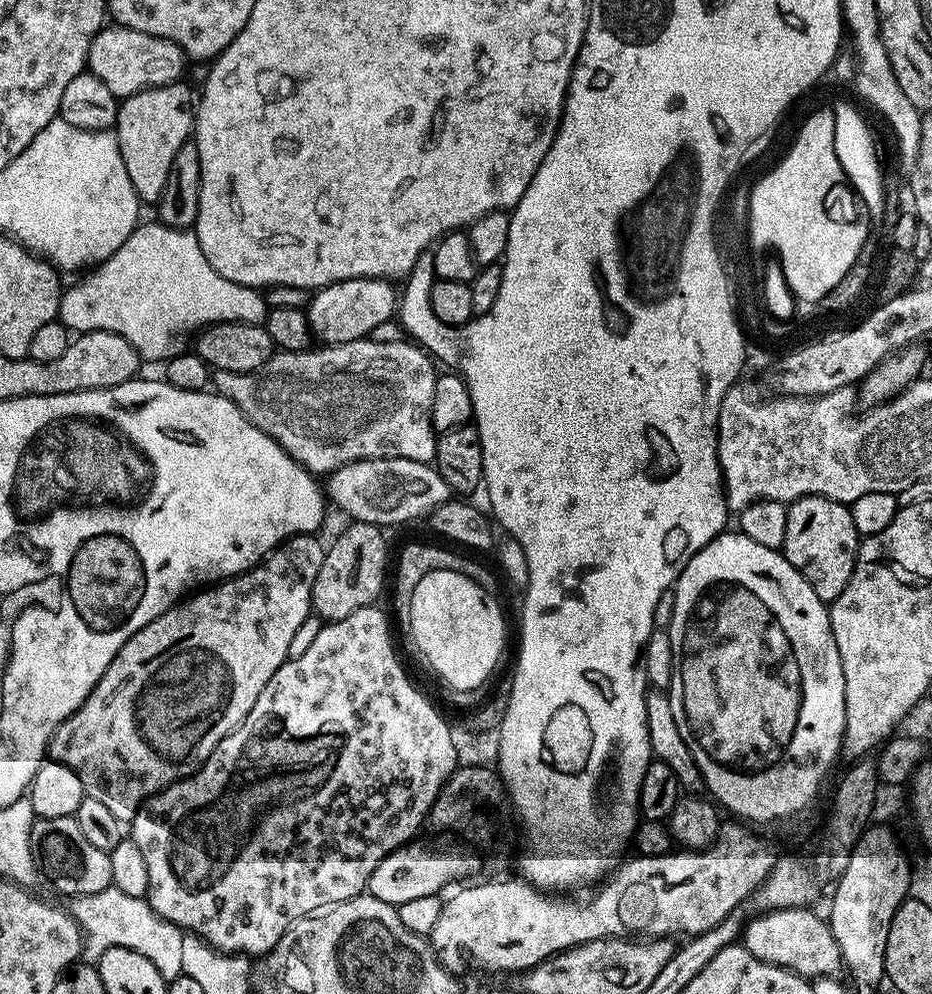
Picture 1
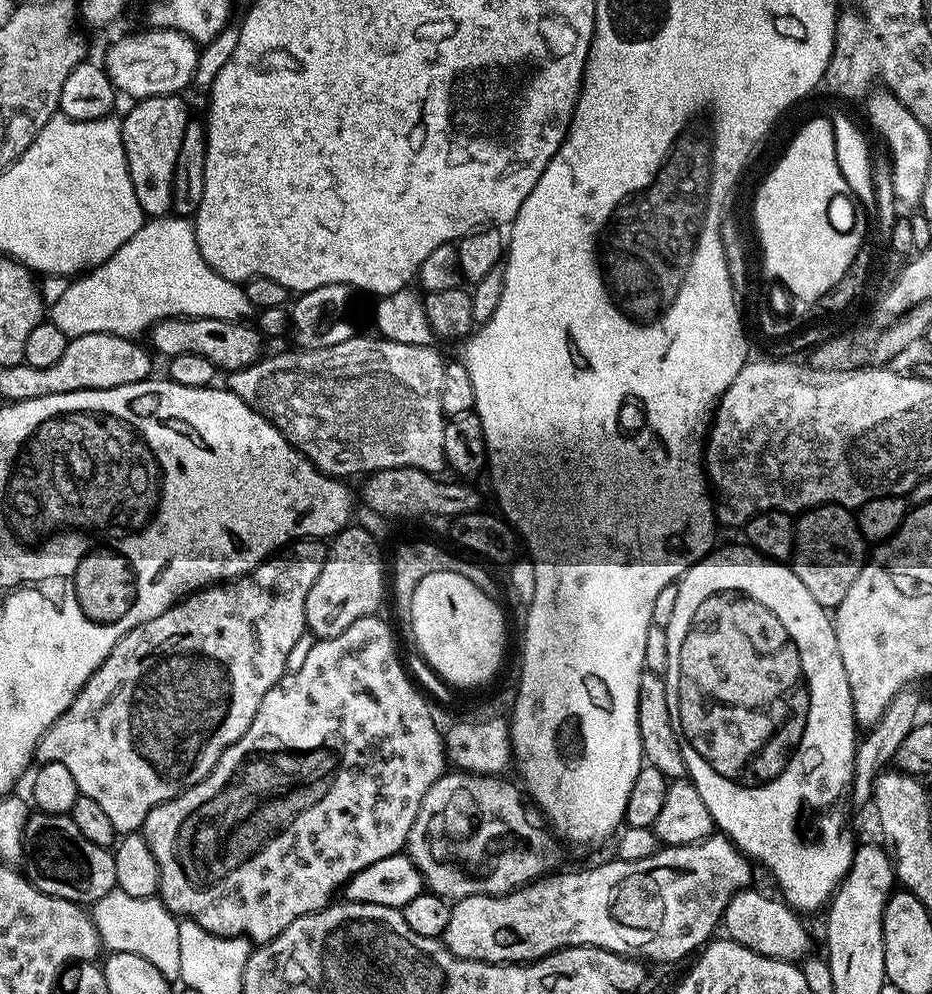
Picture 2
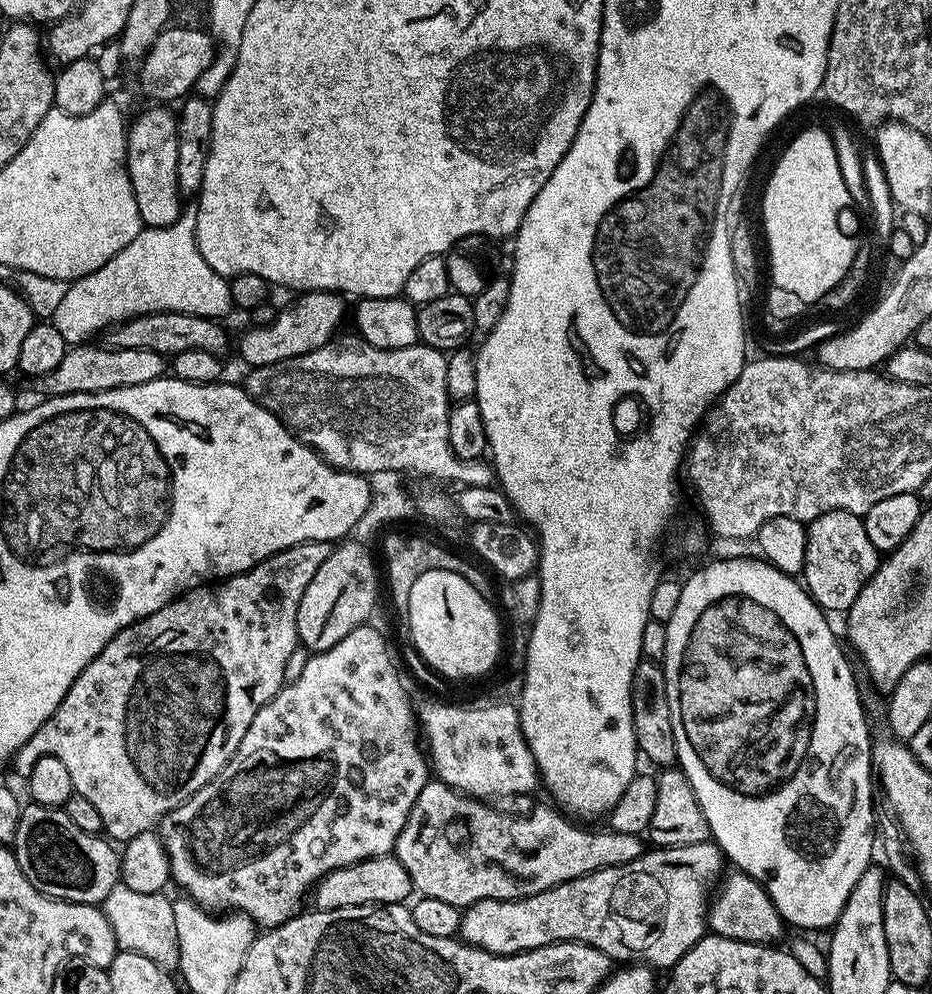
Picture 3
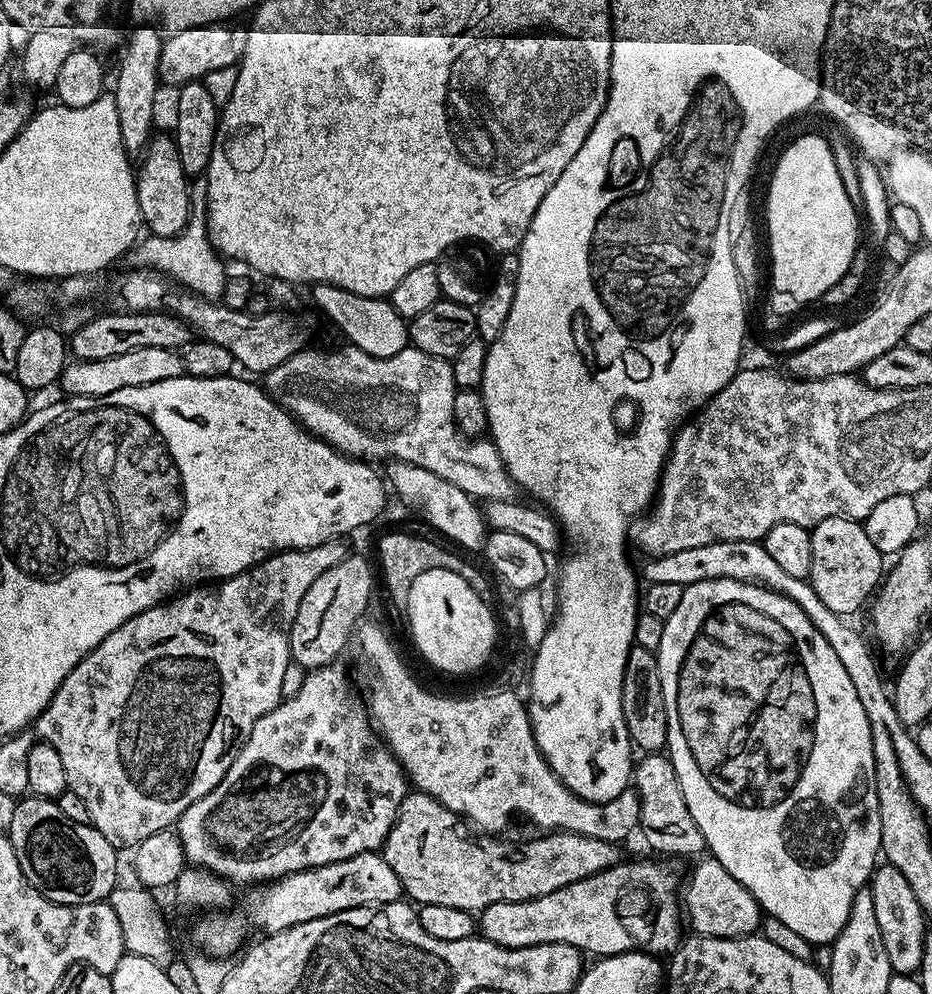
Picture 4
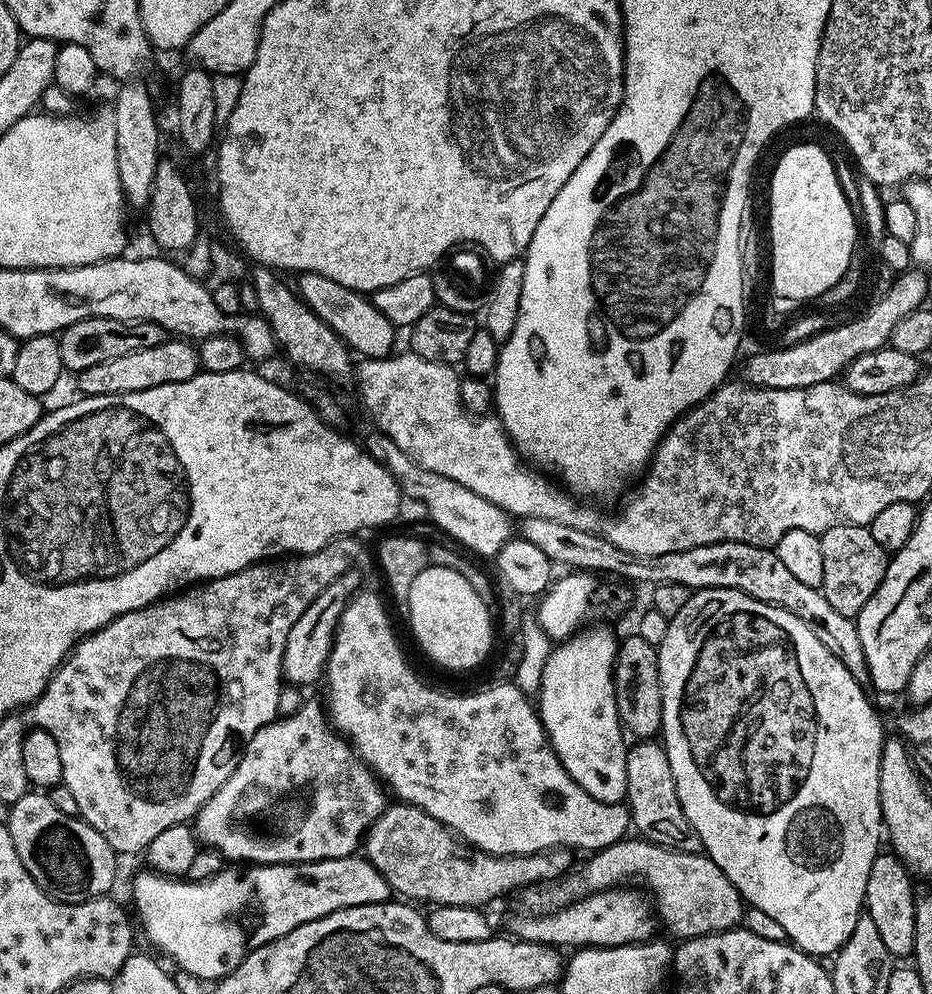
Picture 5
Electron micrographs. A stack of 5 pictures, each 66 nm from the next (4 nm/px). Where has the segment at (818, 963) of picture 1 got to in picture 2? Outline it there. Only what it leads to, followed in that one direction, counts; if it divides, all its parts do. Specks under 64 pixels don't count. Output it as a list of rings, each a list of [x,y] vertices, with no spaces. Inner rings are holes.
[[[745,890],[736,893],[732,900],[726,906],[724,911],[724,919],[722,921],[722,928],[727,939],[736,940],[742,946],[746,946],[755,952],[761,952],[763,956],[777,956],[780,960],[790,960],[793,962],[800,962],[809,955],[808,952],[808,932],[804,929],[804,924],[799,915],[793,909],[789,908],[784,903],[783,899],[772,896],[763,896],[760,892],[752,892],[753,890]]]

